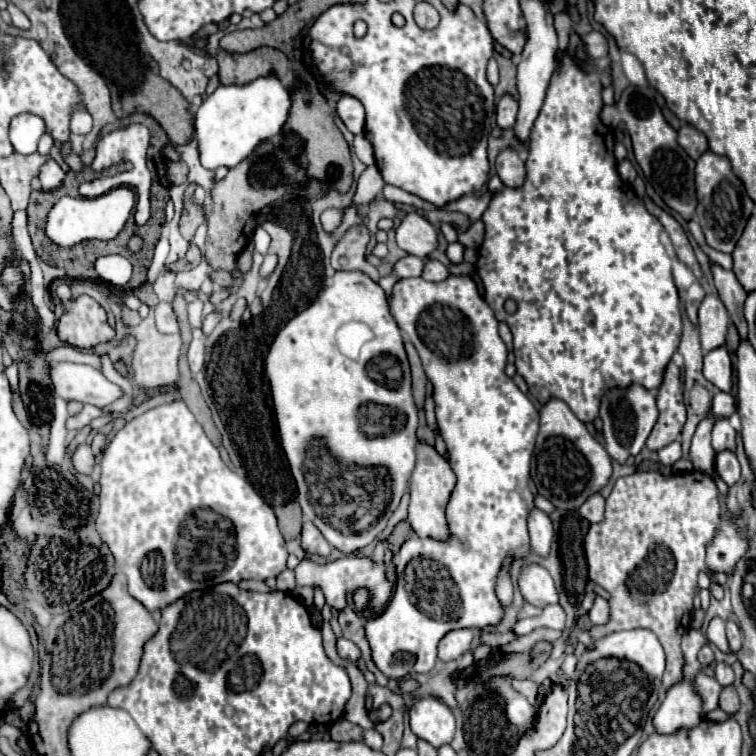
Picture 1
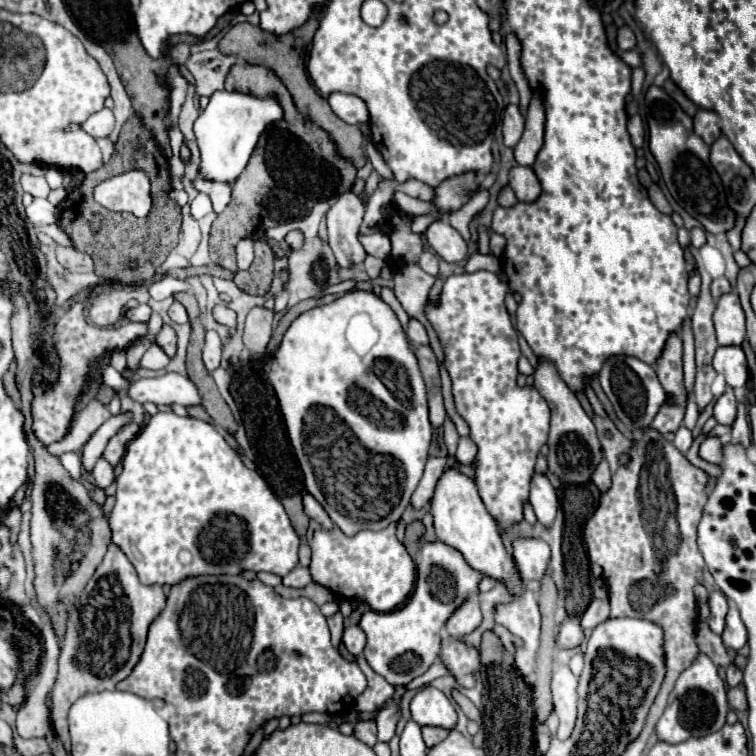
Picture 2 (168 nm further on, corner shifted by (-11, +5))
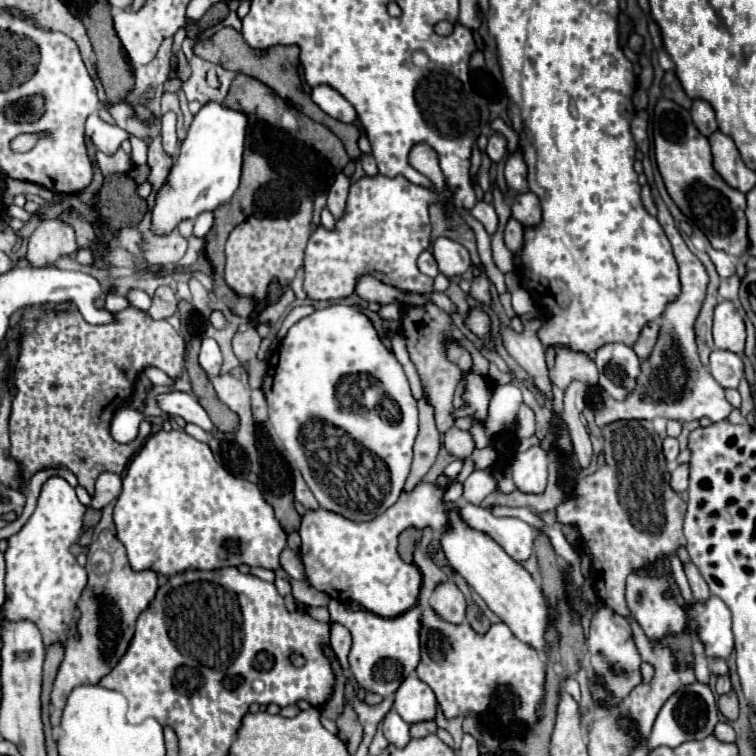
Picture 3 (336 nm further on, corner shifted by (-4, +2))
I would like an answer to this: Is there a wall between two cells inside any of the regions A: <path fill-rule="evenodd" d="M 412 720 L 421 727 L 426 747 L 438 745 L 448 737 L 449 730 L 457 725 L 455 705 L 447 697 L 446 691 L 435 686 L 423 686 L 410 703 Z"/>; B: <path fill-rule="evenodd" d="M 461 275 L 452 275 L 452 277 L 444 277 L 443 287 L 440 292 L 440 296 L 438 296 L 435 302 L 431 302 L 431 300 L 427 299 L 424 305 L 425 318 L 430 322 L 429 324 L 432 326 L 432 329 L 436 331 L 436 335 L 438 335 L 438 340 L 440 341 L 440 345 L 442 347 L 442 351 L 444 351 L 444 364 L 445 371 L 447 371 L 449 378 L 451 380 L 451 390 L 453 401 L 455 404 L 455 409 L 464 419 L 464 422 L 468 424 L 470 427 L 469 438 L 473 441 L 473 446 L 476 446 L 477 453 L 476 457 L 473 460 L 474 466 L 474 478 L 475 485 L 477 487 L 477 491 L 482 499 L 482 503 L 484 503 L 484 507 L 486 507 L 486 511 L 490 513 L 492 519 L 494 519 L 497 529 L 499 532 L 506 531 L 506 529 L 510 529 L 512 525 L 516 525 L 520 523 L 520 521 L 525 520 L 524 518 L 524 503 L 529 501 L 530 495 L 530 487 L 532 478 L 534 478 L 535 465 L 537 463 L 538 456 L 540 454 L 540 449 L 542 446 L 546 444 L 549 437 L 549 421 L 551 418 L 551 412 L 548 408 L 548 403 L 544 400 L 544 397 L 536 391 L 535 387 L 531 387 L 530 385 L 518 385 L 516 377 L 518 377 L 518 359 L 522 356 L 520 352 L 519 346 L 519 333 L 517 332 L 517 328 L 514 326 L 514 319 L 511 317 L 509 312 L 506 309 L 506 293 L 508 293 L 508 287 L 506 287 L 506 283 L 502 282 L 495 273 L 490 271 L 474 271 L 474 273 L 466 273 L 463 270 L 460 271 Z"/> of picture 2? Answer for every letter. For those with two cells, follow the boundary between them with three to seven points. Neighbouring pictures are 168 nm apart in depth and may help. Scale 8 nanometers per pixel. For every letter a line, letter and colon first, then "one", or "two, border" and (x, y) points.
A: two, border (421, 727), (425, 725), (441, 726), (448, 730)
B: one

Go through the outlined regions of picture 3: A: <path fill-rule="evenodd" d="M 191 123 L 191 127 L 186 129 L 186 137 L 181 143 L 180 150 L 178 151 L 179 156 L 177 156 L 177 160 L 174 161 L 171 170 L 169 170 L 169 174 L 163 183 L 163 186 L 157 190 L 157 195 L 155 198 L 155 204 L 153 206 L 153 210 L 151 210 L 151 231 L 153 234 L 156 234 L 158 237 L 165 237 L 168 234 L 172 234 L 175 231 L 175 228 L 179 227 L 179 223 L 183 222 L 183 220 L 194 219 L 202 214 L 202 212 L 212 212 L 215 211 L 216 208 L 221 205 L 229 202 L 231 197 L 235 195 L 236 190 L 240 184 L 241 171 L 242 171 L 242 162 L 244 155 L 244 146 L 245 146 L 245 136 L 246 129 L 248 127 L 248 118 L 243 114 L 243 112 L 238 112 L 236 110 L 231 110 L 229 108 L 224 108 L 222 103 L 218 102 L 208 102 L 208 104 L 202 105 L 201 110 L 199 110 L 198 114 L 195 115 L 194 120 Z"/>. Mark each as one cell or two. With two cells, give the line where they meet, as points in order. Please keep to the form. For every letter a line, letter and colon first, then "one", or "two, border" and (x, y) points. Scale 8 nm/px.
A: one

